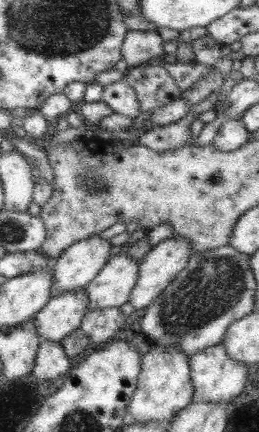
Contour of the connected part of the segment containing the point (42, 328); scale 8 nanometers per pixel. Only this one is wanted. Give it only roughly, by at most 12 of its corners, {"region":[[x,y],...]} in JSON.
{"region":[[86,288],[55,295],[34,320],[43,340],[62,343],[91,311]]}

